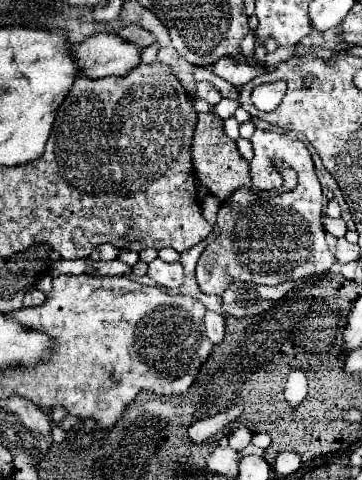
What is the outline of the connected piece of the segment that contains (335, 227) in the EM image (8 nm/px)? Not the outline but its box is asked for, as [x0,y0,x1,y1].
[323,217,345,237]

